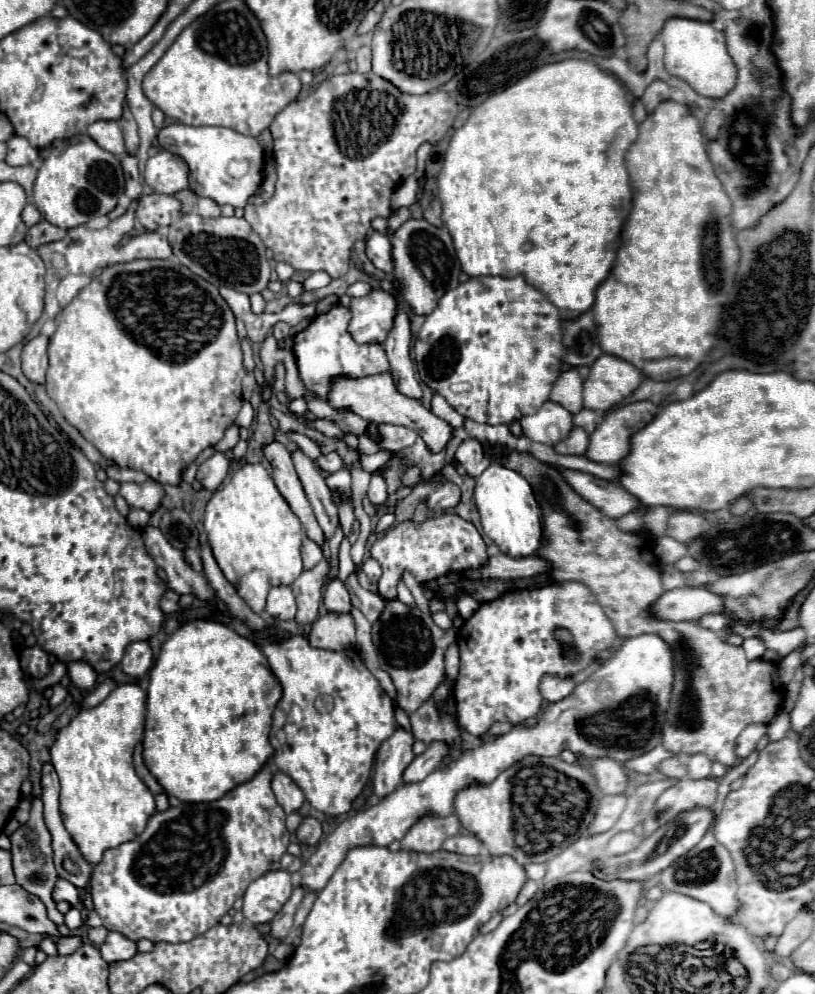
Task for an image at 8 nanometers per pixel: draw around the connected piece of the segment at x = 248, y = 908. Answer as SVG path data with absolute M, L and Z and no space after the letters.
M269 871L253 881L243 895L243 915L247 921L261 925L269 923L285 901L291 897L293 883L287 871Z

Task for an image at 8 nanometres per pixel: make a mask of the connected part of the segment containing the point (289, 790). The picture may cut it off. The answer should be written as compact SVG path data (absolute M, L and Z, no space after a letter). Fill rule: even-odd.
M277 771L273 775L271 787L273 787L273 793L275 793L275 797L277 797L277 801L279 801L279 805L283 807L285 813L295 813L305 801L299 785L295 785L295 781L291 781L291 777L287 777L281 771Z

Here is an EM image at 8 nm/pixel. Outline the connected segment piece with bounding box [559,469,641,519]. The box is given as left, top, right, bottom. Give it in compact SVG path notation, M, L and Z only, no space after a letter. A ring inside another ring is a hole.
M559 469L559 471L563 473L563 479L585 501L591 501L591 505L595 505L601 513L605 513L611 519L619 519L629 511L635 511L641 507L635 497L631 497L627 491L623 491L611 481L599 479L583 471L573 471L573 469Z

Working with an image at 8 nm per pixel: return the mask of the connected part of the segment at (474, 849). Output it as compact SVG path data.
M469 833L449 837L443 843L443 849L451 851L451 853L457 853L457 855L479 855L483 851L481 841L475 835L469 835Z

